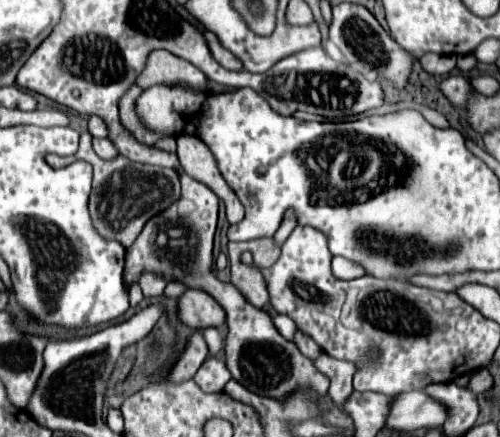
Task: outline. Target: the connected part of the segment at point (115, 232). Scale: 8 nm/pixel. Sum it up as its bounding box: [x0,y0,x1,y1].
[68,132,180,248]

